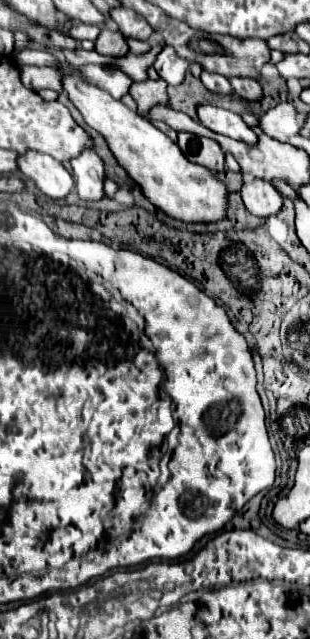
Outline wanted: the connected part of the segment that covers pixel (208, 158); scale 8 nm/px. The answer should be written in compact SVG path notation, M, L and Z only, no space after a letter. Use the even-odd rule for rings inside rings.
M179 132L177 134L177 144L181 152L195 164L201 164L213 172L223 172L225 170L225 156L221 152L221 146L203 136L193 136L189 132Z

